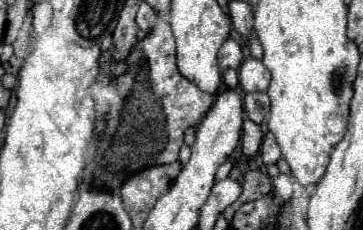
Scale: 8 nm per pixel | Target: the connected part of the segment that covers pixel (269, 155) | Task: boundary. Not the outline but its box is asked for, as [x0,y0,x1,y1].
[262,133,280,163]

